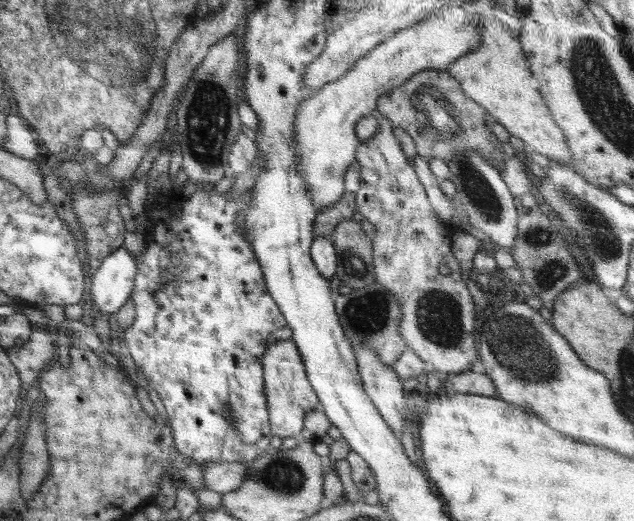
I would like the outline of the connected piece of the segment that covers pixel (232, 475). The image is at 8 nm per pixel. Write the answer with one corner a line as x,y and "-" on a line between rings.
210,463
203,468
205,488
220,494
227,494
242,487
248,463

